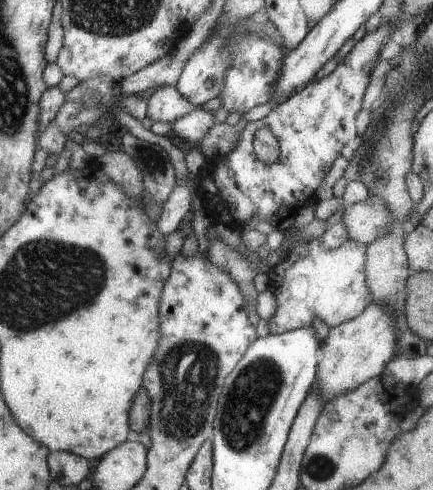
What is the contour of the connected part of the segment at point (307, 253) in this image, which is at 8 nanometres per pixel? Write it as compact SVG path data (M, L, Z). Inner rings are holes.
M312 239L309 243L298 244L294 247L288 249L284 259L281 259L280 265L284 265L284 271L280 271L281 278L278 279L280 281L280 285L274 289L273 297L276 303L276 308L274 314L267 320L268 323L268 332L269 334L282 334L291 330L296 330L297 328L304 328L311 325L312 318L317 316L320 318L323 323L325 323L328 328L332 328L333 326L338 326L341 322L348 321L350 319L356 318L364 309L371 303L372 297L370 293L370 289L368 289L366 285L366 250L367 247L364 244L360 244L354 240L346 239L338 248L324 248L322 245L322 240Z

